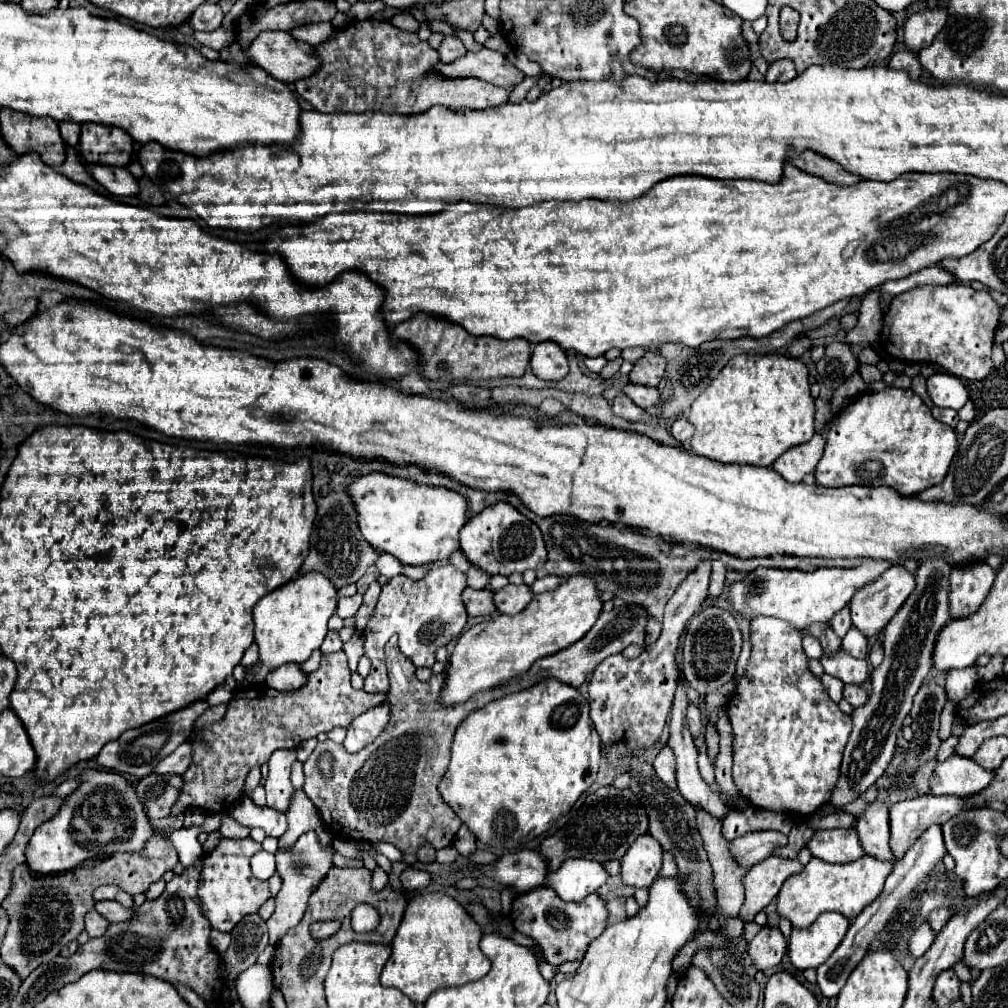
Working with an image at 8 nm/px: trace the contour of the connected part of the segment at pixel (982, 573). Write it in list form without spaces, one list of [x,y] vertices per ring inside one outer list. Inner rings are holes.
[[[985,564],[955,566],[951,572],[949,618],[965,618],[979,610],[995,582],[995,570]]]

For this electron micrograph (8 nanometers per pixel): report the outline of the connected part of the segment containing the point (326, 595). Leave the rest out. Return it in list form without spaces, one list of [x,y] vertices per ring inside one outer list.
[[[309,572],[291,580],[267,594],[257,602],[253,610],[255,622],[255,642],[259,646],[259,670],[257,680],[265,682],[267,674],[287,662],[305,662],[313,650],[317,650],[327,634],[327,620],[335,614],[337,608],[337,590],[335,586],[319,572]]]

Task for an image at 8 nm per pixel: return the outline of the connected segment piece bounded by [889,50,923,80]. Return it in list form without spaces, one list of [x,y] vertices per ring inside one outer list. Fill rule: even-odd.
[[[897,50],[897,52],[891,56],[889,66],[895,68],[895,70],[899,70],[899,68],[909,70],[909,76],[911,76],[913,80],[917,80],[917,78],[921,76],[921,70],[923,70],[921,64],[919,64],[919,60],[917,60],[917,54],[911,52],[911,50]]]

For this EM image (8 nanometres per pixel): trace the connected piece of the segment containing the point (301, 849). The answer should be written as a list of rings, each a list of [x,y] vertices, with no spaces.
[[[313,830],[305,832],[299,836],[299,840],[295,842],[293,848],[289,850],[279,850],[275,854],[277,858],[277,872],[283,878],[283,886],[279,890],[279,894],[275,896],[275,912],[273,916],[267,920],[267,928],[269,928],[269,942],[275,946],[285,934],[287,930],[295,928],[307,908],[307,900],[313,894],[313,890],[321,884],[321,880],[325,878],[325,874],[329,872],[329,868],[333,866],[331,858],[333,858],[333,848],[327,846],[323,848],[317,840],[317,834]]]

